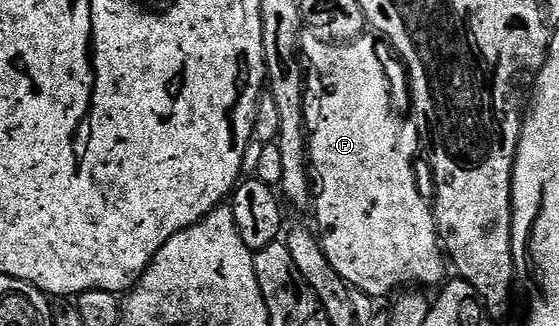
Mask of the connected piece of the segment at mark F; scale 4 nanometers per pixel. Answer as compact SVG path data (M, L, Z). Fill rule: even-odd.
M309 32L302 37L301 52L311 74L313 69L313 74L317 77L317 94L321 97L314 110L313 107L306 109L305 125L309 129L307 157L315 175L316 189L317 186L321 189L315 194L315 230L319 235L322 252L346 285L361 290L374 300L380 300L389 293L392 295L401 288L396 286L401 286L404 282L409 288L436 287L446 277L446 263L443 261L443 247L439 241L430 199L421 195L421 190L417 187L417 174L413 171L413 157L417 154L417 146L419 147L416 125L409 120L404 122L393 111L389 78L377 55L378 39L369 37L362 36L354 42L338 44Z

